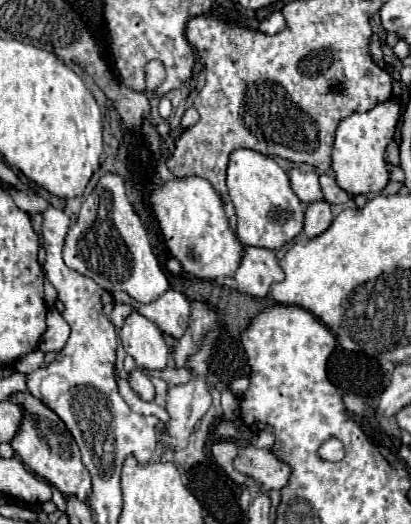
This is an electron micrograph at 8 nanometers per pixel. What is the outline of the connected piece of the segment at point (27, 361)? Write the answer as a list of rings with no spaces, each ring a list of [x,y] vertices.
[[[32,351],[30,355],[22,357],[16,363],[16,371],[18,373],[32,373],[32,371],[36,371],[42,365],[42,359],[44,359],[44,353],[42,351]]]

